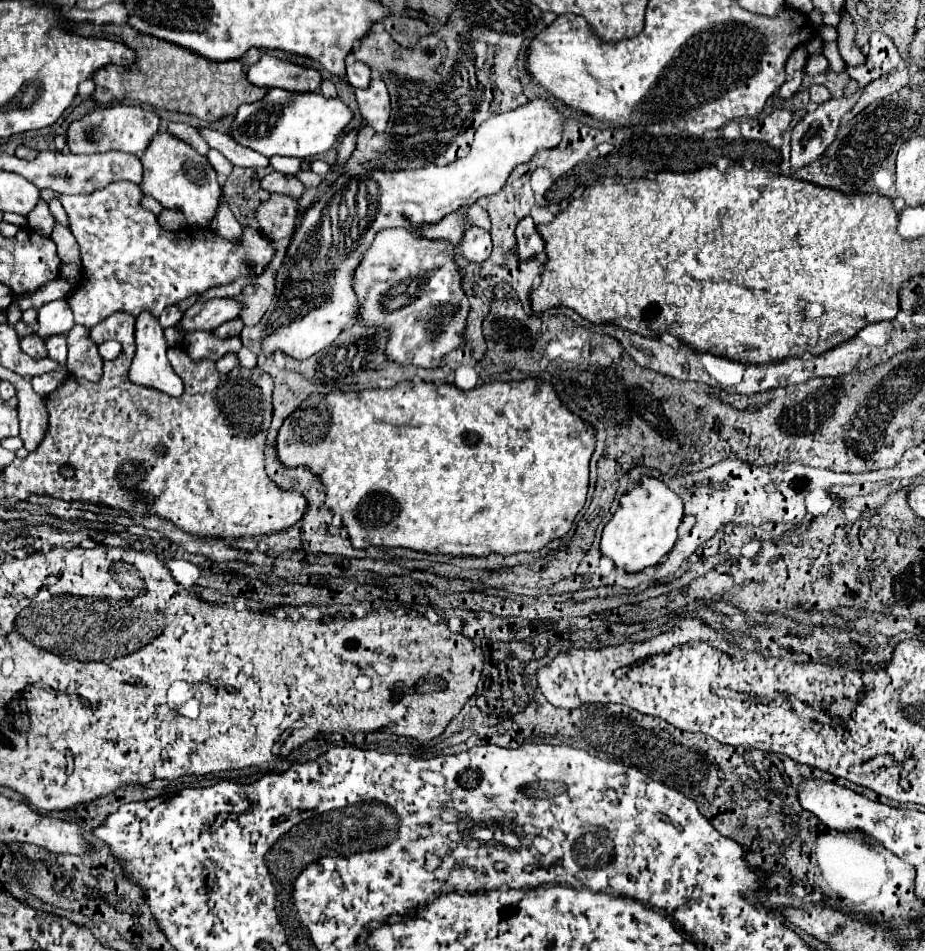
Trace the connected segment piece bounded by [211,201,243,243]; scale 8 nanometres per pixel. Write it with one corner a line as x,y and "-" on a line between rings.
225,201
221,203
221,207
219,207
215,219
211,221
211,229
213,229
219,237
223,237
223,239
227,239
227,241
233,241
233,243
239,243
239,241
241,241
241,235
243,235
241,225
239,225
237,219
233,217
233,213
231,213
231,209
227,207

